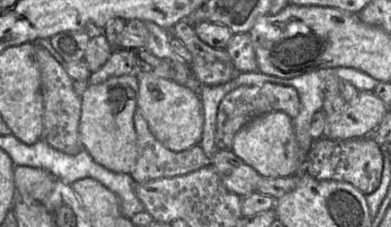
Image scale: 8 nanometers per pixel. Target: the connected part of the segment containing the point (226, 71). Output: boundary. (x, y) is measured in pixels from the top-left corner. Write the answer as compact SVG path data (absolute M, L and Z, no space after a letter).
M186 21L176 23L169 31L192 54L191 71L200 85L225 84L240 75L225 49L215 49L204 43Z

